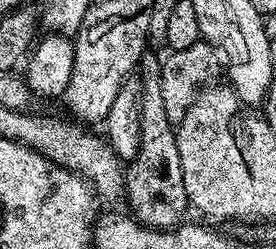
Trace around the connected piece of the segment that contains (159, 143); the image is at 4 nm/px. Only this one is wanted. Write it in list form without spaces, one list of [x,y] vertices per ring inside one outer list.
[[[152,51],[140,59],[138,73],[142,87],[142,115],[140,116],[140,146],[136,158],[127,162],[123,192],[128,193],[131,216],[149,229],[171,231],[185,220],[184,212],[190,206],[186,195],[186,183],[182,183],[182,159],[178,159],[176,131],[166,119],[166,107],[162,103],[162,61]]]

